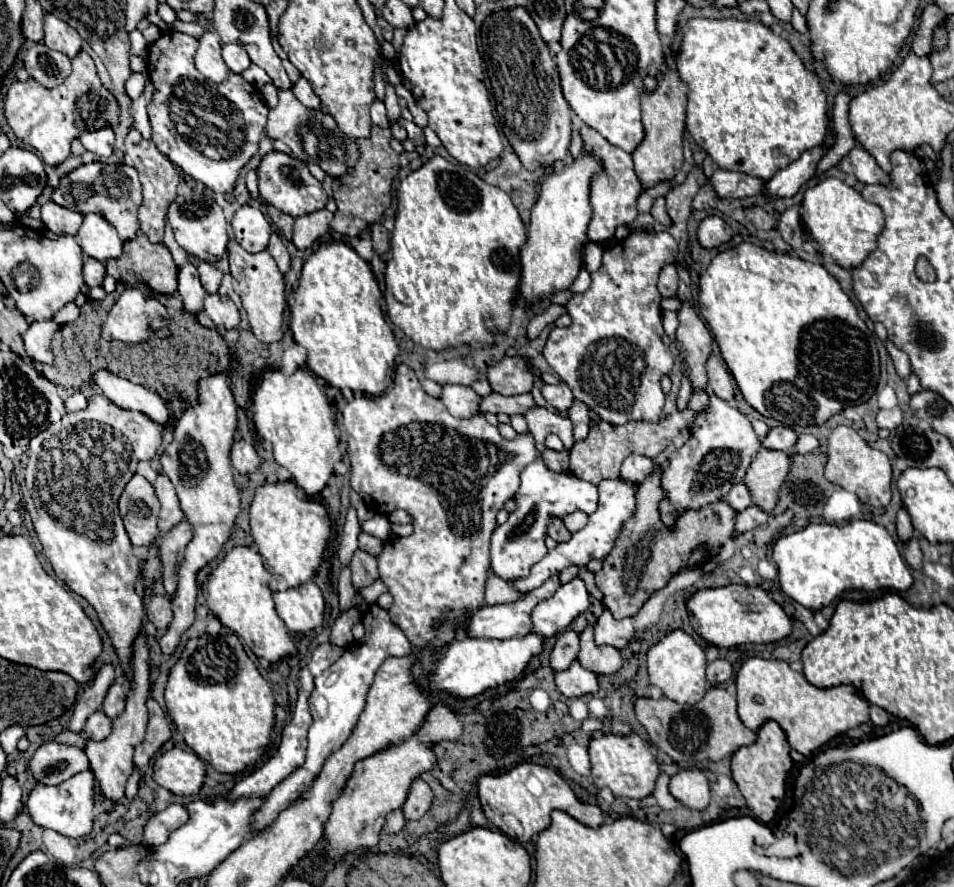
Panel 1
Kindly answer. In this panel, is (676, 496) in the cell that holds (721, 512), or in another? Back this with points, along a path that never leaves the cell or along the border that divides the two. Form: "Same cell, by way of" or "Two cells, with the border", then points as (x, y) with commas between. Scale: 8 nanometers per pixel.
Two cells, with the border (676, 526), (679, 515), (684, 514), (685, 511), (700, 511), (704, 506), (724, 500)

